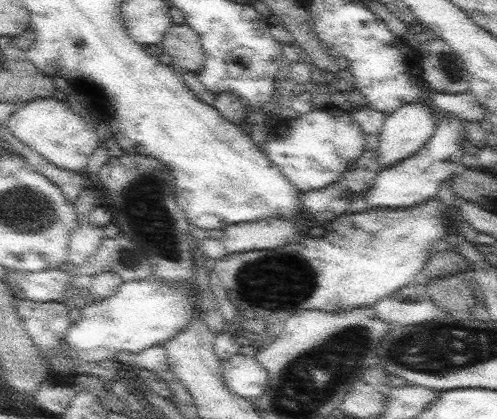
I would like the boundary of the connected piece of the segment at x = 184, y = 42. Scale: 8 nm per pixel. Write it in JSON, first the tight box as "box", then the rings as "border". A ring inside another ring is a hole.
{"box":[160,23,206,73],"border":[[[186,23],[172,25],[160,45],[164,53],[172,57],[172,63],[170,63],[172,67],[178,67],[190,73],[198,73],[202,69],[206,59],[204,47],[200,43],[198,33]]]}

